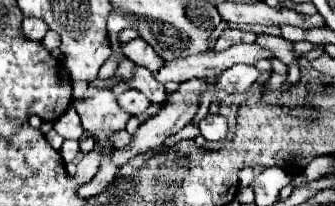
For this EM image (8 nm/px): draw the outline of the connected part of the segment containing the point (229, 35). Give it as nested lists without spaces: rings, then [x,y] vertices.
[[[226,29],[218,37],[218,41],[214,45],[214,51],[226,51],[234,43],[254,43],[254,41],[256,41],[254,33],[246,33],[246,31],[238,31],[238,29]]]

